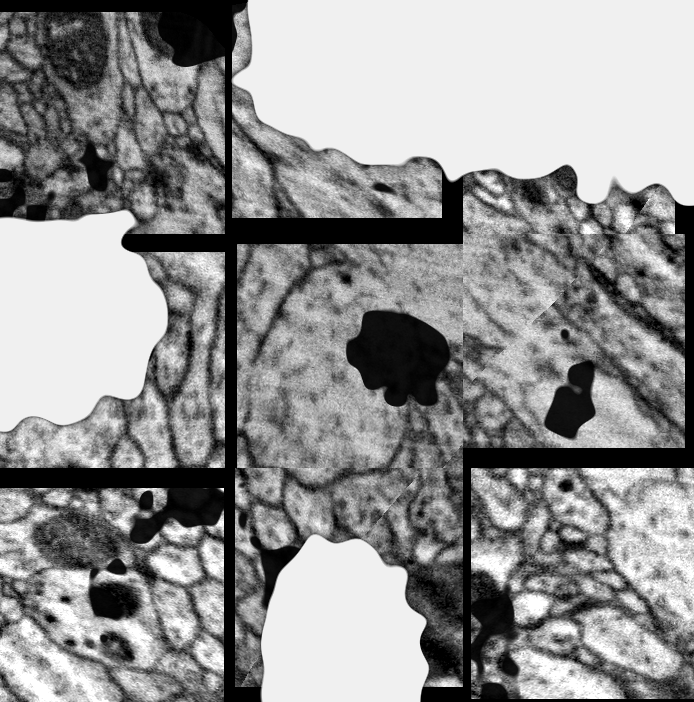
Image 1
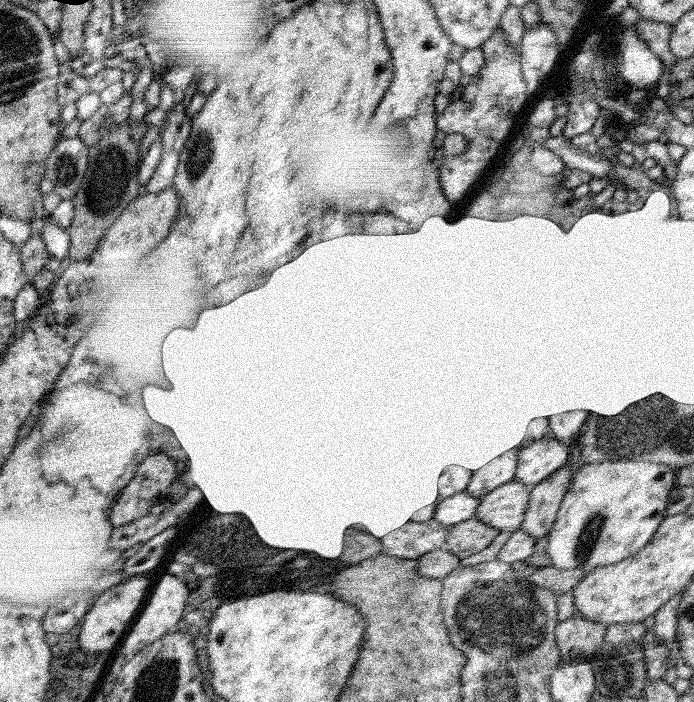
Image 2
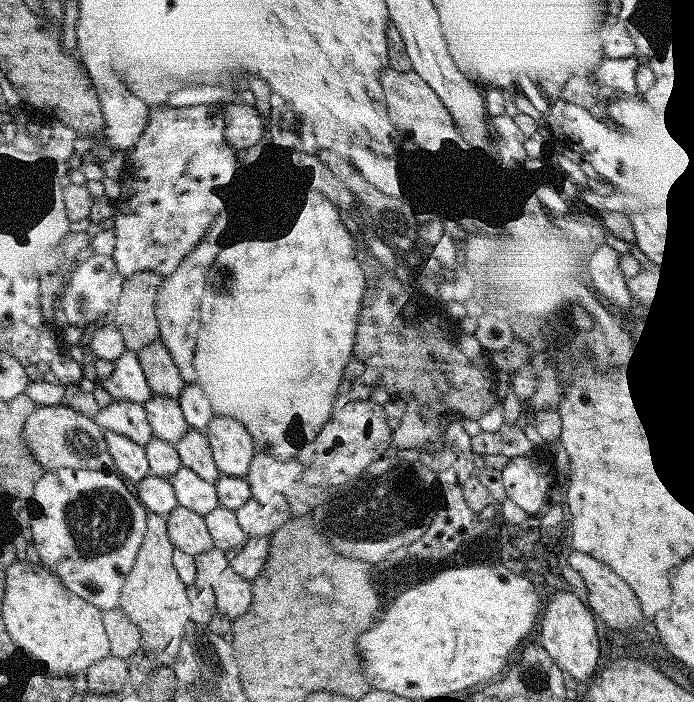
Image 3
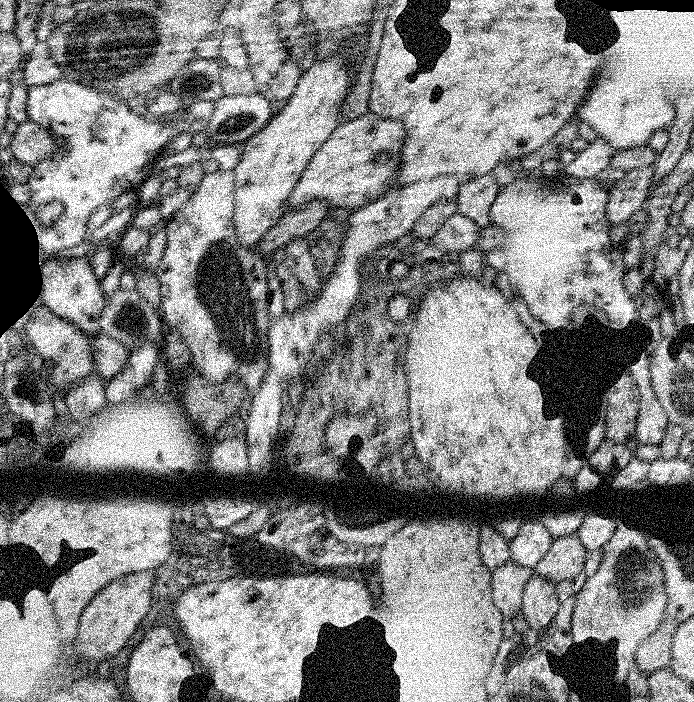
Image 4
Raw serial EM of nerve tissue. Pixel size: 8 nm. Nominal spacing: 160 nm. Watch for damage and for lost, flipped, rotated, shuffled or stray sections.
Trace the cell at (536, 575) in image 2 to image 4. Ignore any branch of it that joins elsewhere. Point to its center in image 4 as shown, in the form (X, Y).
(656, 655)

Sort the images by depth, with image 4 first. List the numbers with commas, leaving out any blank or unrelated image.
4, 3, 1, 2

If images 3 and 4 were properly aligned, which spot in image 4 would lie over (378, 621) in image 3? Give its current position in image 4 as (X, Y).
(386, 604)

